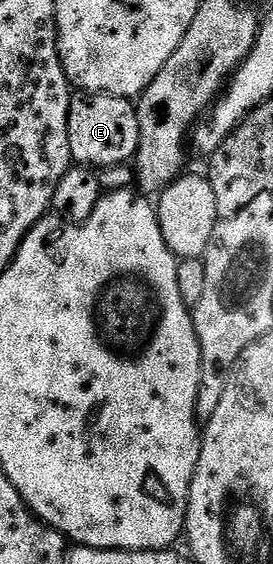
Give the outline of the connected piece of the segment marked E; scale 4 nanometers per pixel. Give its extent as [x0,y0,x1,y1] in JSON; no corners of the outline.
[67,91,139,170]

